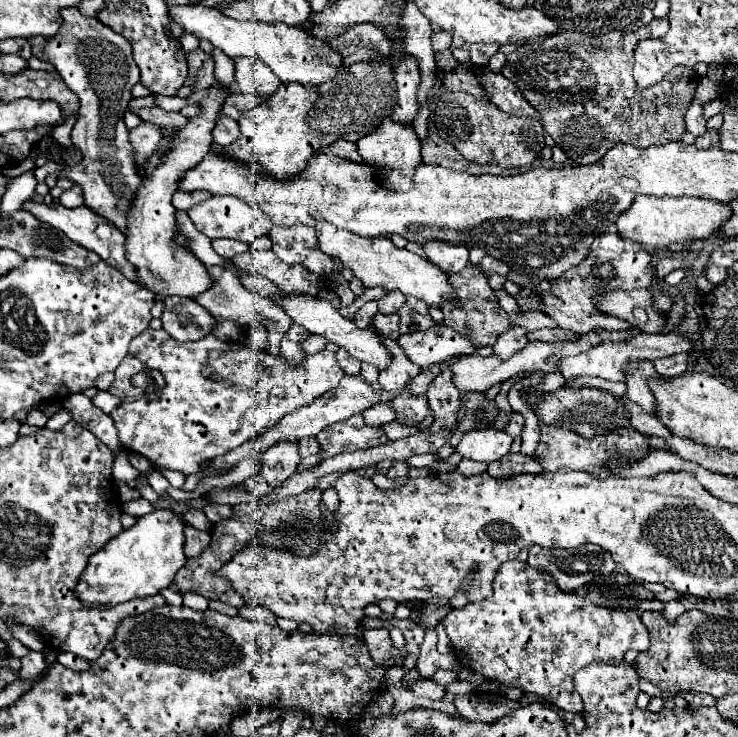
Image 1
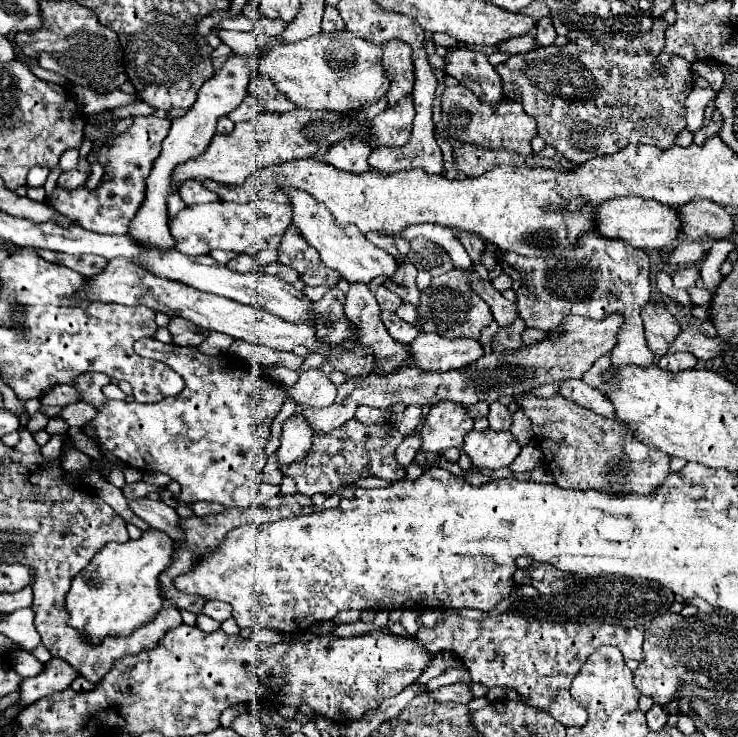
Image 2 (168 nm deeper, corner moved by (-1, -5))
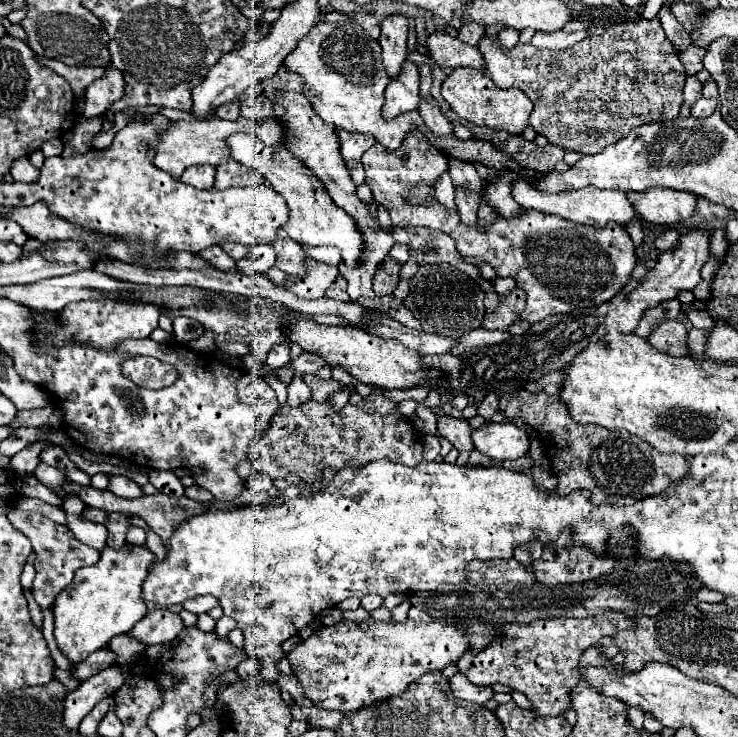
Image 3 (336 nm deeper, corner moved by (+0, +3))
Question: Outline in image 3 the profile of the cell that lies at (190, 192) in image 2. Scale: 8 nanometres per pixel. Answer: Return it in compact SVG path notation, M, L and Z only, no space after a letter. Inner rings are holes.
M204 164L204 166L192 166L192 168L186 168L184 174L180 176L182 182L194 186L194 188L202 188L202 190L208 190L214 186L214 166L210 164Z

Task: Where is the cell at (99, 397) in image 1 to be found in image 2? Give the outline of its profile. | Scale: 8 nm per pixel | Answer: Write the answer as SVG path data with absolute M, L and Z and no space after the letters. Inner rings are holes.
M81 400L81 402L75 402L75 404L65 406L59 416L65 418L65 422L67 422L71 428L81 428L81 426L85 426L89 420L93 420L93 416L97 416L97 408L93 408L93 404L85 404L85 402Z

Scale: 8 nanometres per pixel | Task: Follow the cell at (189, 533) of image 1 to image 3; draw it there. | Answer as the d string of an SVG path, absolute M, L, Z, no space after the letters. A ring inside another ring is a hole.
M110 474L110 484L108 484L108 490L114 492L116 496L122 496L122 498L138 498L142 496L142 490L136 482L132 482L130 478L126 476L118 476L118 474Z

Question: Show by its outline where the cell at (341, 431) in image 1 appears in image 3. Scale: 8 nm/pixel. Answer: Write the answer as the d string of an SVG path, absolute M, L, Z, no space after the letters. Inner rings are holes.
M378 390L372 396L362 398L360 404L346 404L340 412L336 412L328 400L314 402L310 398L296 408L290 408L290 404L284 402L262 436L250 446L250 460L260 472L270 478L284 478L294 472L310 484L316 482L316 474L324 468L338 472L350 466L360 468L380 458L404 466L418 466L422 460L422 444L416 442L416 434L398 410L398 404L384 398Z

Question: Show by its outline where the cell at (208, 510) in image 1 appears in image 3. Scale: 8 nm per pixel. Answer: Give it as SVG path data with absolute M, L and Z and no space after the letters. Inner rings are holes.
M190 486L190 488L184 488L184 496L192 498L192 500L196 500L196 502L212 502L212 500L214 500L214 496L212 496L208 490L200 488L200 486Z

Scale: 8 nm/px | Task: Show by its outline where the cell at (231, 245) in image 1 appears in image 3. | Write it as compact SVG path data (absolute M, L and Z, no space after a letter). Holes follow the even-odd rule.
M212 246L206 248L204 252L200 252L206 260L212 260L212 264L216 264L216 268L220 270L232 270L234 268L234 260L220 248L220 246Z

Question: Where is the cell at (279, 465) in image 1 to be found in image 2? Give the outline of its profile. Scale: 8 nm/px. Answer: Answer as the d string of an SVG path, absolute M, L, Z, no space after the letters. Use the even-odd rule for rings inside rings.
M293 414L285 424L283 424L283 434L281 434L281 446L277 450L277 460L279 466L293 464L295 460L305 458L307 450L311 448L311 438L313 432L305 420L301 420L301 414Z

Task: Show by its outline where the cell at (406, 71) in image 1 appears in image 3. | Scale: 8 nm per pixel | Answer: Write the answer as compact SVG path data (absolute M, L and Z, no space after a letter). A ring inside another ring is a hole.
M390 14L380 22L380 46L382 62L390 78L396 78L402 64L406 62L406 38L408 38L408 20L402 14Z

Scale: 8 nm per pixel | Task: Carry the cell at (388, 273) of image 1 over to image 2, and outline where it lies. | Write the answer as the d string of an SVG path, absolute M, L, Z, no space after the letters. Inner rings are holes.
M287 188L285 194L291 196L291 202L293 202L293 224L299 228L301 236L319 252L323 264L333 268L333 270L337 270L349 284L355 284L355 282L369 284L377 276L391 278L397 272L399 262L389 252L373 246L353 224L341 228L341 224L337 224L333 220L331 212L323 204L317 204L307 192L301 192L301 190L295 190L295 188Z

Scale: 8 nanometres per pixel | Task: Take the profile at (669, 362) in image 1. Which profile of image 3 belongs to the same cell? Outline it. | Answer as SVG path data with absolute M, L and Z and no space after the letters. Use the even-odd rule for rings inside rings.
M692 328L688 332L688 348L692 354L696 356L702 356L704 354L704 344L708 342L708 330L698 330L698 328Z

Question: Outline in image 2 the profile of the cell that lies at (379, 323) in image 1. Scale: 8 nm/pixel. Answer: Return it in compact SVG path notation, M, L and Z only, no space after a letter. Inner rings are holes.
M381 312L381 320L383 320L387 332L389 332L397 342L409 344L409 342L415 340L417 334L419 334L419 330L417 330L413 324L401 320L401 318L399 318L397 314L393 314L393 312Z

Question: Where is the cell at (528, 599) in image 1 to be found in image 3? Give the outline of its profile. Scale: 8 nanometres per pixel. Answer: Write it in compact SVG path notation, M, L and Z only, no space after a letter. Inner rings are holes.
M604 612L602 616L574 620L536 620L532 624L504 624L502 636L496 638L488 648L478 654L464 654L458 660L460 672L478 686L506 684L516 692L522 692L532 704L534 710L542 716L560 716L570 704L570 692L580 682L578 678L578 660L590 646L600 646L604 636L612 636L620 630L632 626L632 620L622 612Z

